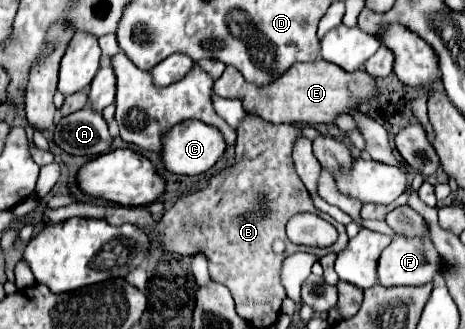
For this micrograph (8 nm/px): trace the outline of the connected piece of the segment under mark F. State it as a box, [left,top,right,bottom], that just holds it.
[378,236,442,288]

